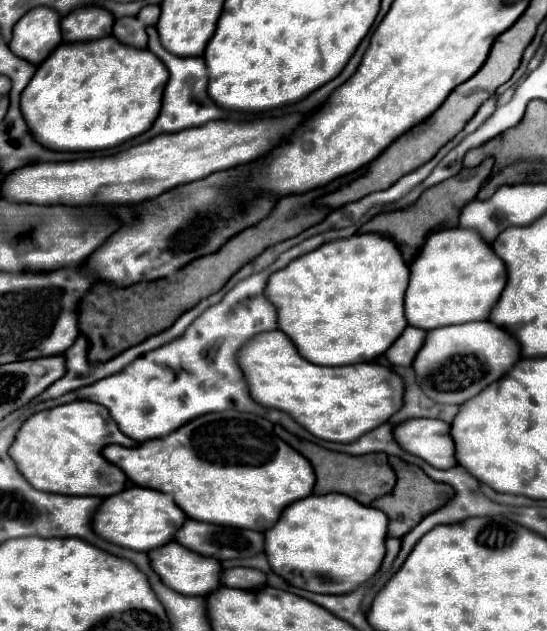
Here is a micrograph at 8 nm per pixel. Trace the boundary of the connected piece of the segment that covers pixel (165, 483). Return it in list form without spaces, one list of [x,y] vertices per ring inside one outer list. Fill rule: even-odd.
[[[206,413],[166,437],[144,441],[136,447],[106,445],[102,453],[108,461],[118,465],[136,485],[144,485],[148,489],[170,495],[190,519],[212,521],[214,525],[232,525],[240,529],[256,529],[264,533],[276,523],[276,517],[280,517],[280,513],[290,503],[308,497],[316,481],[308,459],[304,459],[298,451],[294,451],[280,437],[276,437],[272,429],[274,427],[268,419],[254,413]]]

